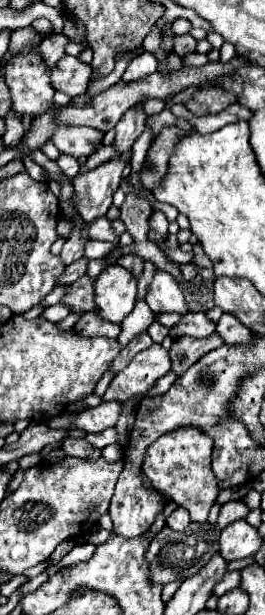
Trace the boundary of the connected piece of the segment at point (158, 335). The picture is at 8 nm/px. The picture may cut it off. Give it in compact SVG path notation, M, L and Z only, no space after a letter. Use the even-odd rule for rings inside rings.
M154 321L152 325L147 329L148 334L152 338L154 343L161 344L163 339L168 335L170 327L164 327L160 325L157 321Z

